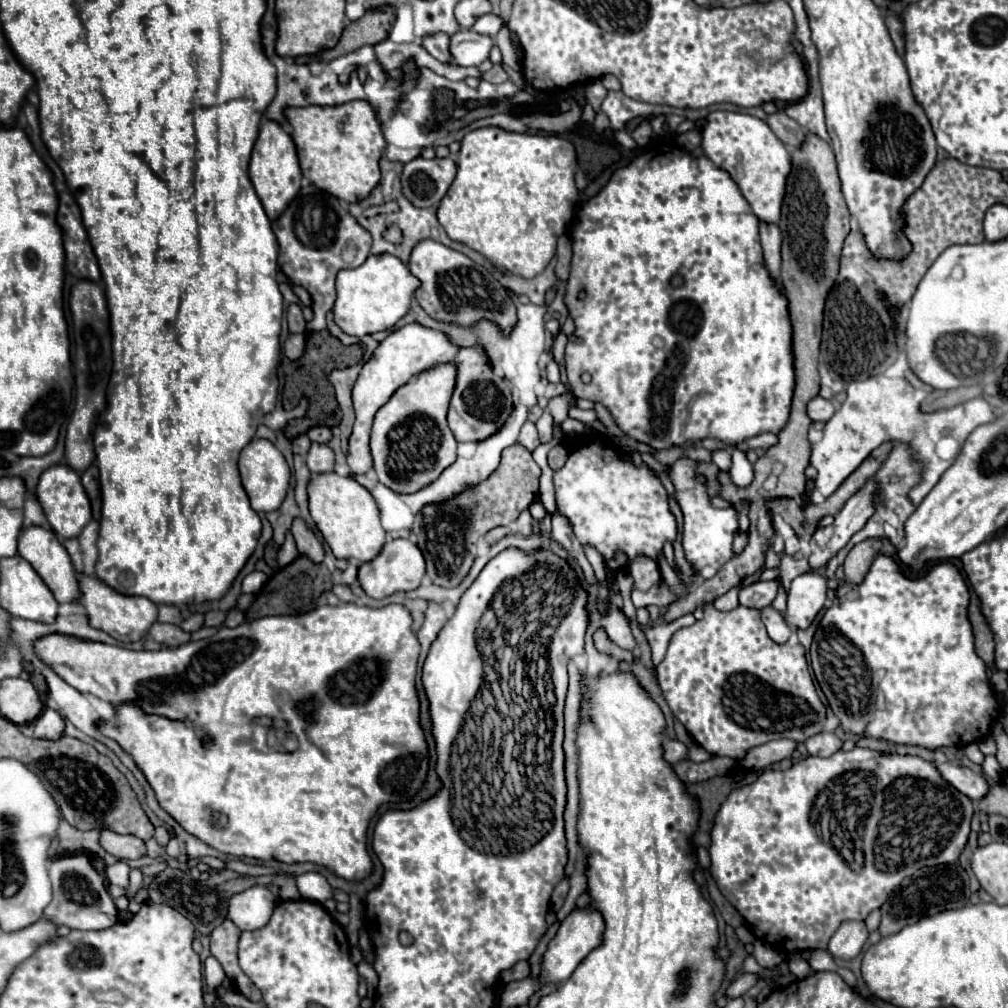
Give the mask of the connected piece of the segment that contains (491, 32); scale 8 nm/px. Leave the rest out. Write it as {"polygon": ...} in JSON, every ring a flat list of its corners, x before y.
{"polygon":[[493,13,483,15,483,17,479,17,479,19,473,23,471,29,477,31,479,35,489,35,489,37,493,39,493,37,497,35,497,31,501,29,501,17,497,17,497,15,493,15]]}

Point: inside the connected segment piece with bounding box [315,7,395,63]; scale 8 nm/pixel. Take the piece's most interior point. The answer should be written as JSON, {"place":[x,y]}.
{"place":[374,26]}

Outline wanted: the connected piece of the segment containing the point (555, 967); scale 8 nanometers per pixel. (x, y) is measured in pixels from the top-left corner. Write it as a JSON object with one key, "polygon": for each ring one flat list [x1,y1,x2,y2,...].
{"polygon":[[581,909,581,911,573,911,559,927,557,935,549,941,547,951,543,953,543,961,541,961,541,973,539,973,539,981,541,983,563,983,571,977,571,971,575,971,575,967,599,945,599,939,603,935,603,917,599,915,599,911,591,911]]}

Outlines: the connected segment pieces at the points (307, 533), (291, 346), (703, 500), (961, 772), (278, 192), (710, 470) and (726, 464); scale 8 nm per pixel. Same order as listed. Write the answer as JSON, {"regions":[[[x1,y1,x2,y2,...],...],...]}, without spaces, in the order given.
{"regions":[[[297,517,291,525,291,533,297,541,297,549,301,555,307,555,313,563,321,563,323,561,323,545,317,539,317,535,305,525,305,521,301,517]],[[289,335,285,341,285,355,291,361,297,361,305,351,305,335]],[[681,457,677,459,671,467,665,467,671,483,675,485,675,499,681,507,683,513,683,553,689,565,693,565,693,569,699,573,703,567,715,567,721,569,731,557,731,543,733,543,733,535,739,529,739,521,737,521,737,511,733,507,713,507,711,505,711,497,707,493,707,483,701,483,697,477,697,461,689,459,689,457]],[[943,763,943,765,939,765,939,771,941,771,943,779,947,779,957,791,967,795,969,799,977,799,979,801,989,791,989,783,983,777,983,773,975,773,969,767]],[[265,121,259,131,257,143,253,147,251,163,249,163,249,177,271,221,277,219,287,209,287,205,293,201,293,197,301,189,301,169,297,161,295,143,275,121]],[[699,463,699,473,703,473,703,477,709,481,711,495,719,495,719,491,721,491,719,469,715,465,711,465,711,463]],[[713,451,713,461,721,471,729,471,731,467,731,453,729,451]]]}

